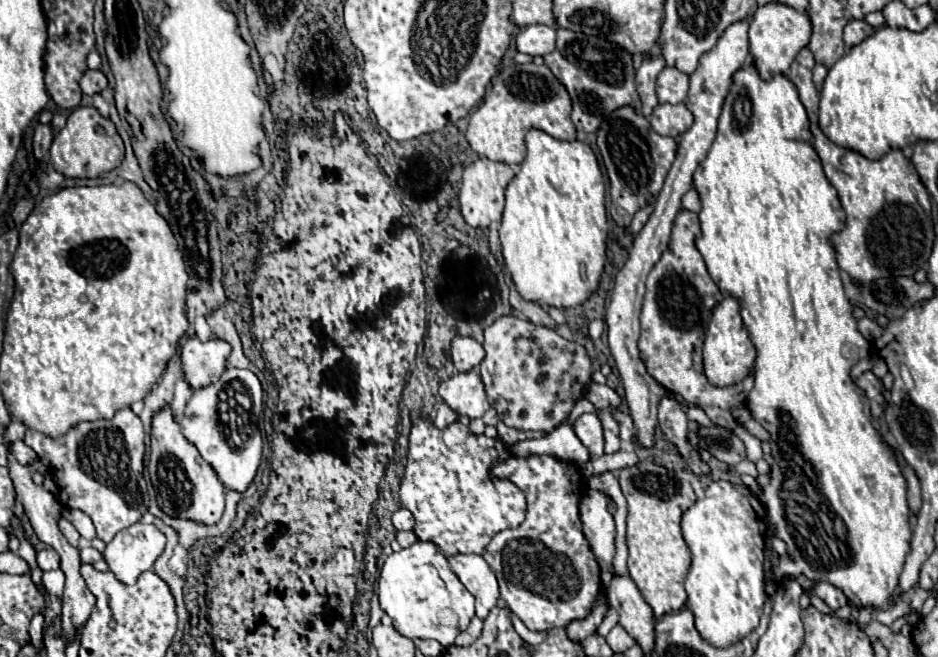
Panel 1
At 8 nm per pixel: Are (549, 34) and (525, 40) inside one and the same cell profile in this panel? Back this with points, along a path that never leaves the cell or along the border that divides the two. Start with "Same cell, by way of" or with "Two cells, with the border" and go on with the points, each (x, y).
Same cell, by way of (534, 35)

